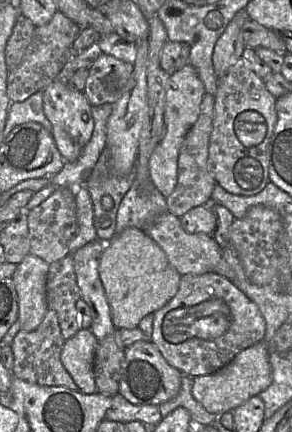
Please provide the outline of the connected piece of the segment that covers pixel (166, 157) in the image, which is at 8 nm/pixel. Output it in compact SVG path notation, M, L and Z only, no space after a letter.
M186 65L170 75L165 96L165 132L149 158L151 181L164 197L170 195L176 186L179 150L185 135L198 118L205 94L204 84L193 66Z

